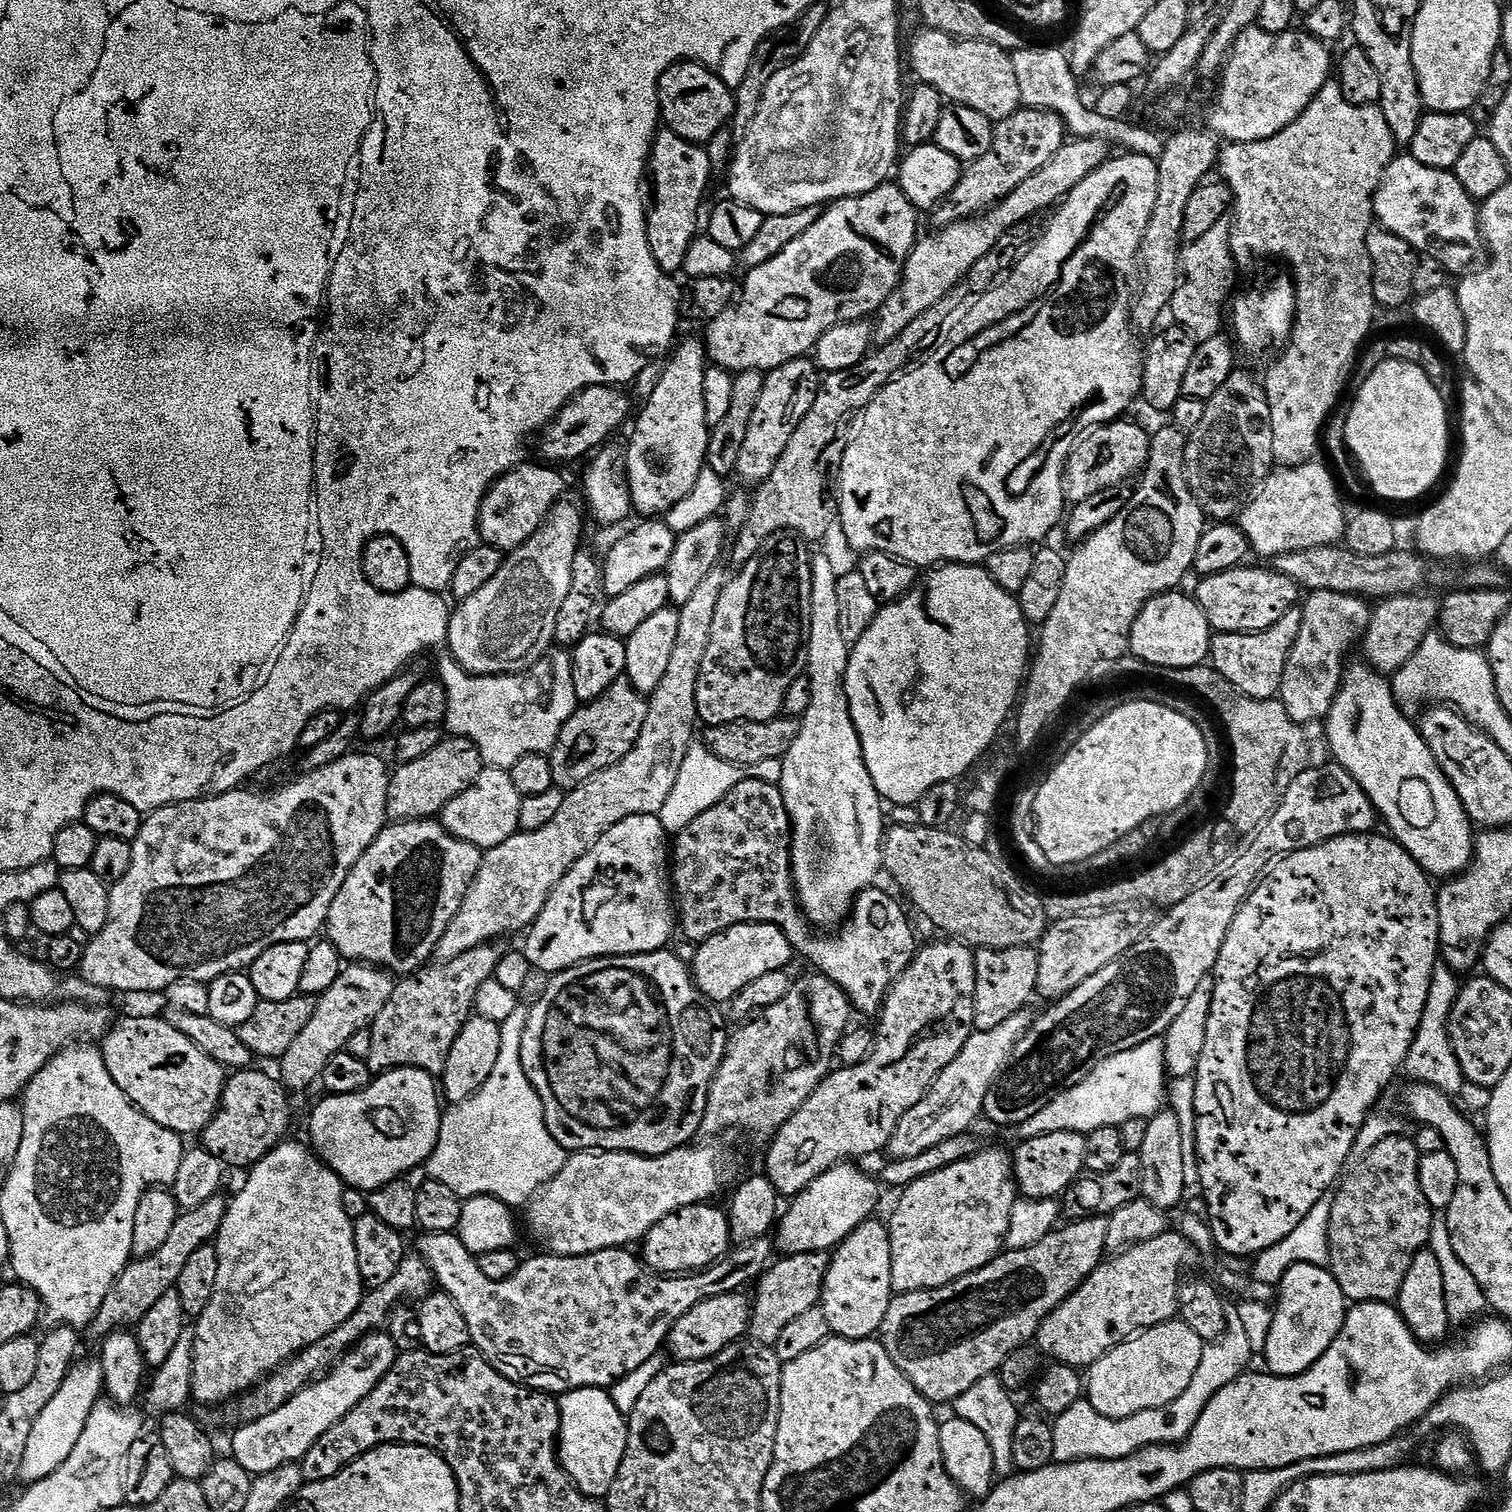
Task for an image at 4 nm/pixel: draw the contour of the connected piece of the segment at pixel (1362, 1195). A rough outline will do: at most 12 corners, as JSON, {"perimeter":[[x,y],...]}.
{"perimeter":[[1401,1134],[1343,1173],[1327,1267],[1348,1302],[1387,1304],[1434,1210]]}

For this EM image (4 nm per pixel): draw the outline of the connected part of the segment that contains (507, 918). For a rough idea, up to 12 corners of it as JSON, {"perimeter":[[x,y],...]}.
{"perimeter":[[726,583],[679,605],[646,726],[542,830],[483,853],[437,961],[527,929],[618,822],[662,810],[698,732]]}

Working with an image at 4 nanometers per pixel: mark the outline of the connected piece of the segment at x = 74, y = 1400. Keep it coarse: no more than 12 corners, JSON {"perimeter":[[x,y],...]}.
{"perimeter":[[99,1359],[72,1365],[22,1454],[25,1485],[70,1458],[102,1399]]}

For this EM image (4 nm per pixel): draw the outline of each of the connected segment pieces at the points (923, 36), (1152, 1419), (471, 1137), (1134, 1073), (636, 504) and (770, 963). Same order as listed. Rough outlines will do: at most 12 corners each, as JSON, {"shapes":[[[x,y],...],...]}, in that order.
{"shapes":[[[933,28],[912,40],[915,79],[992,121],[1020,111],[1003,48]],[[1241,1319],[1205,1343],[1190,1386],[1115,1420],[1086,1398],[1052,1424],[1055,1463],[1113,1460],[1186,1439],[1249,1371]],[[528,1008],[498,1062],[440,1117],[429,1177],[527,1205],[568,1161],[522,1066]],[[1164,1041],[1101,1060],[1017,1141],[1119,1128],[1164,1104]],[[681,339],[627,437],[632,507],[663,517],[706,467],[703,339]],[[739,924],[699,945],[698,990],[727,1005],[794,960],[773,924]]]}

